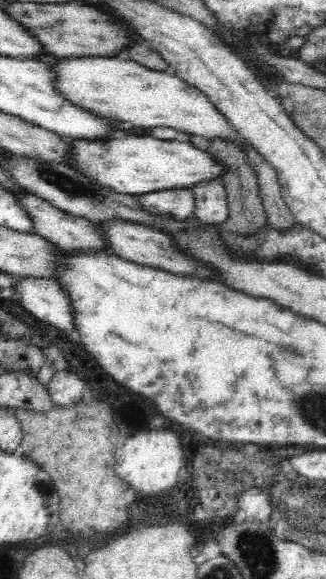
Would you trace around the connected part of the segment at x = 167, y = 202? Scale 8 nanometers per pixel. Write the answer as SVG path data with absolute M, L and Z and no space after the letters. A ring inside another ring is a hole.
M183 188L159 190L141 194L139 202L151 216L169 216L169 219L187 220L193 214L193 192Z

